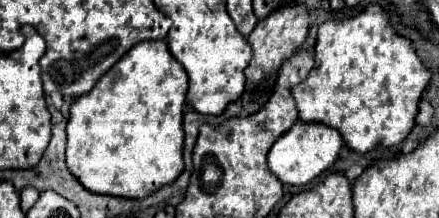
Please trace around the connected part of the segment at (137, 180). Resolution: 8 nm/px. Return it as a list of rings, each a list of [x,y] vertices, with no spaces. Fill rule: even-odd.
[[[165,40],[139,42],[99,82],[91,94],[83,94],[69,108],[67,168],[95,194],[145,198],[163,184],[171,184],[183,172],[183,108],[187,100],[187,72],[171,56]]]

